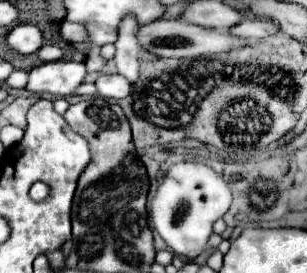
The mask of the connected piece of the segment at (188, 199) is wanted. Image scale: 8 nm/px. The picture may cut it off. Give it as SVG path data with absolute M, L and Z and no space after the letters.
M176 162L160 180L156 196L148 206L148 218L172 252L182 256L198 256L206 248L212 234L212 224L228 212L230 204L232 192L222 174L200 162Z

